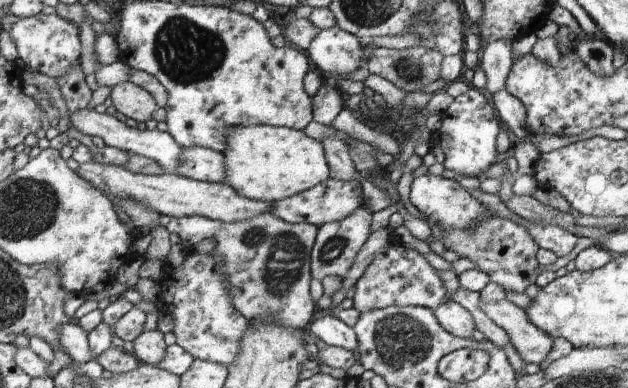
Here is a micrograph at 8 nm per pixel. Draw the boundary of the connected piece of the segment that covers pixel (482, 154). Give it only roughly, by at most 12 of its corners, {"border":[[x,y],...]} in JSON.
{"border":[[471,86],[442,114],[444,168],[477,177],[502,157],[493,106]]}

